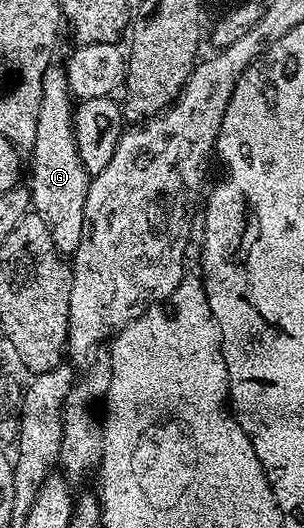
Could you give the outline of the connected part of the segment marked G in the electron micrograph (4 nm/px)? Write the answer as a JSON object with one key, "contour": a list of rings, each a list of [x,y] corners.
{"contour":[[[52,63],[48,71],[44,71],[44,95],[40,99],[40,116],[36,118],[36,143],[32,150],[34,162],[29,162],[28,169],[34,174],[30,177],[30,204],[33,212],[42,217],[52,231],[52,241],[63,255],[73,255],[76,247],[80,247],[80,235],[84,227],[84,203],[88,199],[88,187],[91,174],[86,172],[84,163],[78,154],[76,139],[74,138],[75,98],[70,95],[65,68],[61,64]]]}

